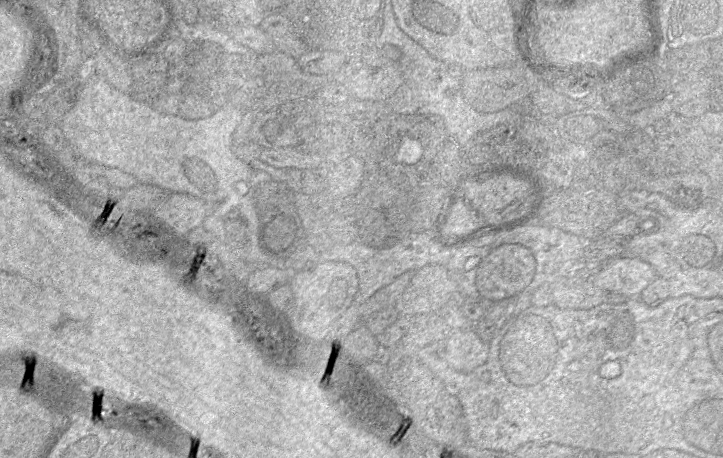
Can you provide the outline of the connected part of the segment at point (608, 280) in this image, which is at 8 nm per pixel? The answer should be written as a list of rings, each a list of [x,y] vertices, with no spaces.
[[[633,255],[610,260],[593,275],[592,284],[628,298],[639,298],[641,292],[657,277],[654,268]]]

